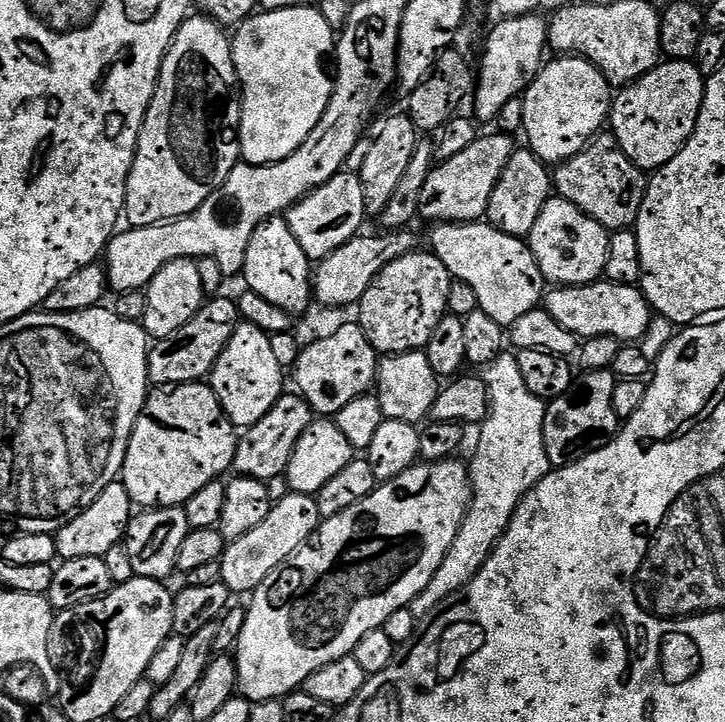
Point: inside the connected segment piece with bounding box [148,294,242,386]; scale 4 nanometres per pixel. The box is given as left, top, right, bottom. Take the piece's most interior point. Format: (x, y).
(187, 357)

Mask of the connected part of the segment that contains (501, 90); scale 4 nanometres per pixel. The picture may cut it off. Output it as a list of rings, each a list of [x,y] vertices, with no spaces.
[[[533,14],[530,16],[514,16],[511,18],[497,19],[497,24],[488,32],[488,41],[484,44],[484,58],[479,68],[478,79],[474,84],[474,100],[476,96],[476,112],[474,116],[477,121],[495,121],[498,114],[502,114],[502,106],[511,100],[519,100],[524,92],[534,82],[534,78],[539,74],[541,68],[546,63],[548,47],[548,20],[543,15]]]

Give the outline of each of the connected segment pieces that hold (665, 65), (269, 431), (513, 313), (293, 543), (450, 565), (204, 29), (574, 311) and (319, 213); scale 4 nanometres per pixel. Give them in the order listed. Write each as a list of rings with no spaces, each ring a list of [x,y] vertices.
[[[668,60],[667,62],[661,62],[657,64],[654,70],[650,70],[641,80],[636,80],[633,84],[621,87],[619,91],[615,93],[612,101],[612,110],[610,113],[610,132],[611,135],[616,137],[616,140],[620,143],[620,149],[634,161],[638,167],[643,168],[645,173],[651,174],[656,169],[666,166],[671,162],[678,153],[684,149],[684,143],[692,137],[692,131],[694,126],[698,122],[698,114],[700,113],[700,107],[704,101],[704,85],[706,83],[706,77],[697,70],[695,63],[690,60]]]
[[[280,396],[278,402],[274,402],[270,414],[262,418],[262,422],[254,422],[254,426],[243,429],[242,435],[236,441],[236,456],[232,459],[232,468],[241,476],[265,482],[285,475],[290,466],[290,458],[294,458],[294,446],[298,446],[298,438],[306,434],[313,419],[312,408],[304,401],[303,396]]]
[[[487,222],[471,224],[437,223],[432,232],[431,251],[446,266],[446,270],[457,280],[466,282],[466,286],[474,286],[474,294],[478,294],[479,311],[490,314],[494,322],[511,326],[522,318],[522,314],[530,314],[545,299],[546,281],[542,270],[538,270],[538,262],[531,248],[519,236],[511,236],[502,230],[492,227]]]
[[[289,491],[286,498],[273,503],[270,514],[266,514],[266,519],[259,526],[254,526],[250,534],[242,534],[242,538],[231,541],[225,547],[219,563],[220,580],[234,594],[255,592],[258,586],[262,586],[262,582],[266,582],[266,578],[270,578],[270,574],[274,574],[274,570],[291,560],[296,551],[315,537],[321,523],[315,495]]]
[[[504,351],[494,363],[483,369],[482,375],[492,399],[492,409],[487,420],[479,425],[480,445],[470,459],[472,503],[468,505],[458,538],[454,538],[454,546],[450,546],[434,578],[430,578],[430,586],[426,586],[426,590],[422,590],[410,605],[417,618],[430,615],[439,604],[446,602],[446,598],[468,587],[504,536],[524,495],[538,486],[550,471],[544,441],[546,404],[526,390],[516,355]]]
[[[192,14],[176,31],[172,45],[168,47],[152,101],[144,115],[136,157],[126,182],[123,215],[131,227],[145,228],[190,215],[225,184],[230,170],[241,163],[238,129],[242,89],[232,57],[232,42],[229,33],[224,32],[227,31],[212,17]]]
[[[607,282],[553,287],[546,296],[546,311],[558,326],[566,326],[566,330],[584,340],[609,336],[621,342],[640,342],[654,317],[652,306],[639,287]]]
[[[345,170],[330,178],[330,182],[315,188],[309,196],[303,196],[293,208],[288,209],[286,219],[290,230],[294,238],[298,238],[298,246],[306,250],[309,260],[325,260],[330,254],[334,254],[334,250],[361,235],[363,228],[360,227],[366,221],[363,185],[355,171]]]

